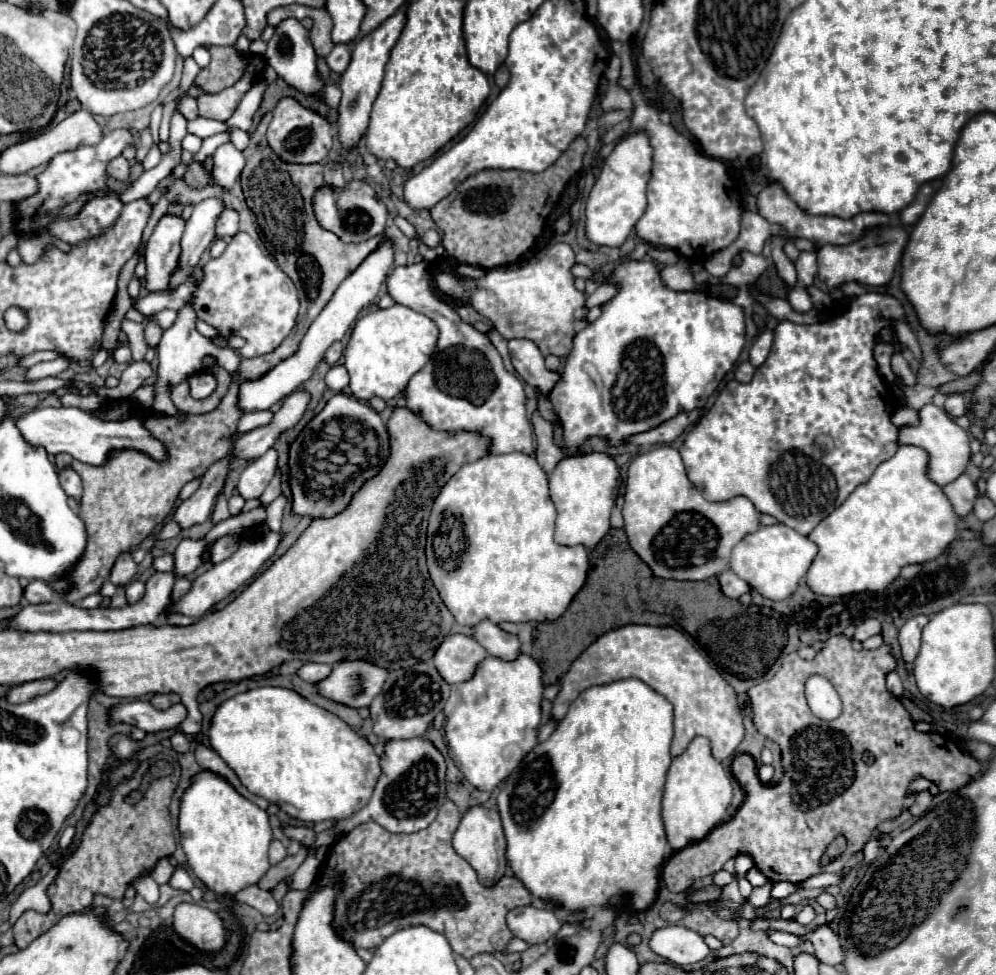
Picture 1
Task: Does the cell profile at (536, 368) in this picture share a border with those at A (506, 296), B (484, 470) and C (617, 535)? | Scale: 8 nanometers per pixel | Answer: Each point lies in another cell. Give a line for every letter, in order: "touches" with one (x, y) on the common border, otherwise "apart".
A: touches (531, 341)
B: apart
C: apart

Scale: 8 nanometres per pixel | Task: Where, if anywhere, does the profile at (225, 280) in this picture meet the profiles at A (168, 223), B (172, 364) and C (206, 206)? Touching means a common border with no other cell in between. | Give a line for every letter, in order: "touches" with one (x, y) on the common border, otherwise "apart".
A: touches (160, 290)
B: touches (193, 308)
C: touches (181, 282)

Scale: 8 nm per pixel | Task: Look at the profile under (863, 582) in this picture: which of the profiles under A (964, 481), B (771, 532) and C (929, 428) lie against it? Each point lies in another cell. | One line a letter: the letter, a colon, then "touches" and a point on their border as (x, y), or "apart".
A: touches (950, 504)
B: touches (814, 557)
C: touches (928, 462)

